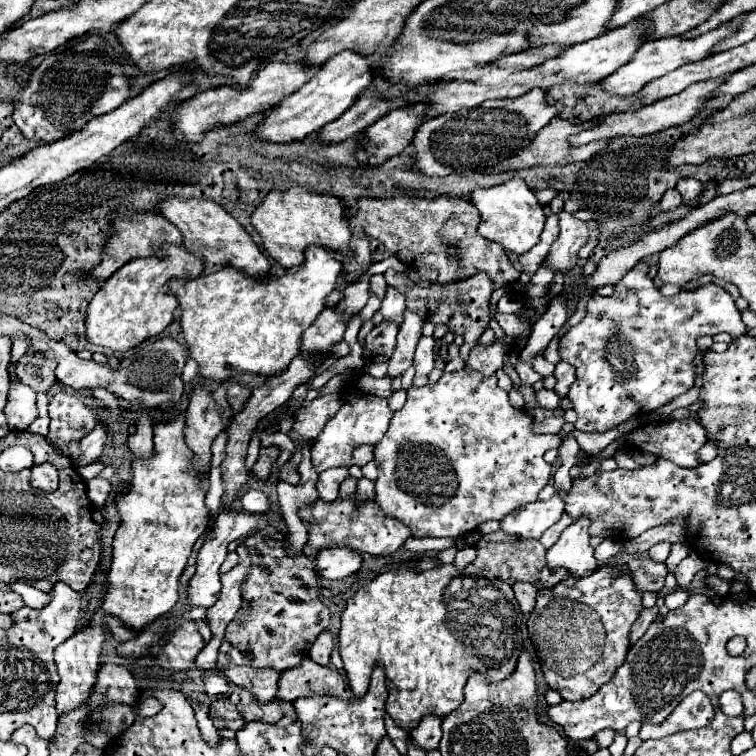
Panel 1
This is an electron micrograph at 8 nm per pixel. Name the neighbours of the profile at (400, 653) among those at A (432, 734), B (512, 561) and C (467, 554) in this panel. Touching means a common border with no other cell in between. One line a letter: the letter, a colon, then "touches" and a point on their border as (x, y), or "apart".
A: touches (424, 717)
B: touches (486, 571)
C: touches (460, 570)

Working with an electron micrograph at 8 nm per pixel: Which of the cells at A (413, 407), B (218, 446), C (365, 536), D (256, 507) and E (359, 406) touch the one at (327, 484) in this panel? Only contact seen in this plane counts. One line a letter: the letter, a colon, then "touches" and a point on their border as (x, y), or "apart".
A: apart
B: apart
C: touches (327, 501)
D: apart
E: touches (333, 467)

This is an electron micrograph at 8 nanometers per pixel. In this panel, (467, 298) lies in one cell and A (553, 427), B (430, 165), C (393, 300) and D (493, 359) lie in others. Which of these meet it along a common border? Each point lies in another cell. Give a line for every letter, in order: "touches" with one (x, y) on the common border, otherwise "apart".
A: apart
B: apart
C: touches (400, 293)
D: touches (469, 351)

